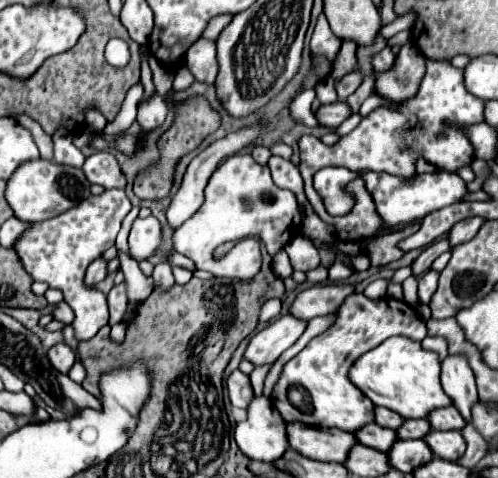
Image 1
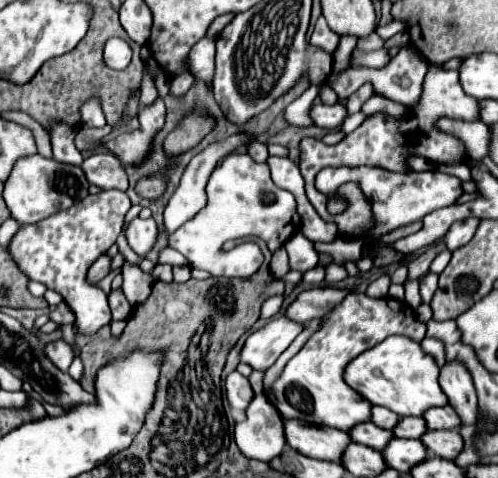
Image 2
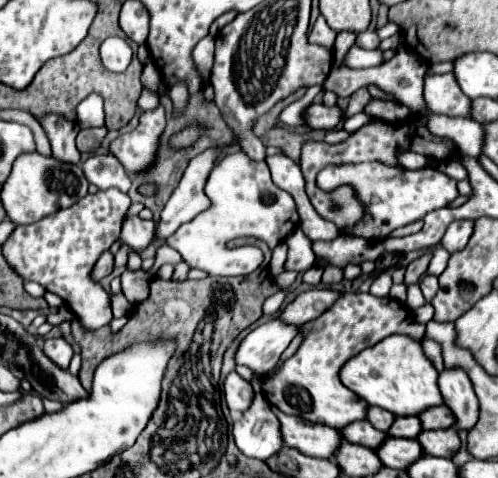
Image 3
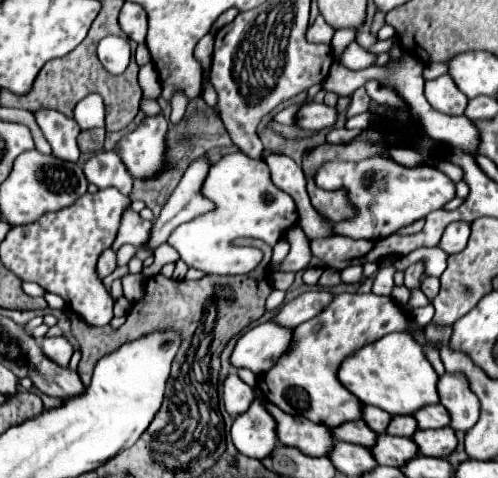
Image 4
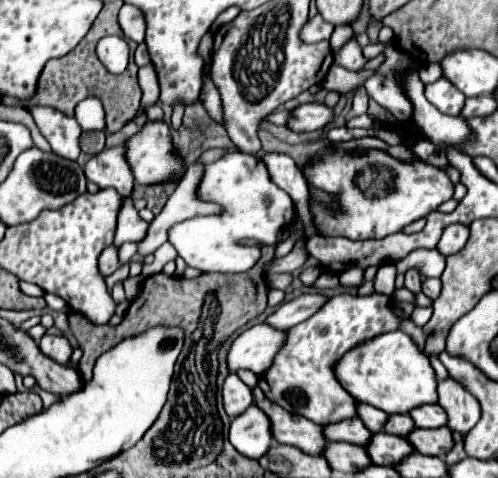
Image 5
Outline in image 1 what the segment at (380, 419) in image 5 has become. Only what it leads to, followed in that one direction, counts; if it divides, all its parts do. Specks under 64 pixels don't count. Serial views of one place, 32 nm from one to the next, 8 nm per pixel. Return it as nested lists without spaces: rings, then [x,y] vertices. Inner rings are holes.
[[[376,406],[376,424],[384,426],[384,428],[400,428],[400,424],[404,424],[404,418],[398,416],[396,412],[388,410],[388,408],[382,408],[382,406]]]

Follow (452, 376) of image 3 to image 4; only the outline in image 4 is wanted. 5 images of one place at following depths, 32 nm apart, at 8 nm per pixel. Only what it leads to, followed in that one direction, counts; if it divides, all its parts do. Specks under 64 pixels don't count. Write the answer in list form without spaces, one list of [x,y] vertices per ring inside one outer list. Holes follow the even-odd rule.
[[[446,372],[444,376],[440,376],[438,394],[440,404],[450,412],[450,428],[468,432],[478,422],[480,404],[476,400],[476,394],[468,388],[468,380],[464,378],[464,374]]]

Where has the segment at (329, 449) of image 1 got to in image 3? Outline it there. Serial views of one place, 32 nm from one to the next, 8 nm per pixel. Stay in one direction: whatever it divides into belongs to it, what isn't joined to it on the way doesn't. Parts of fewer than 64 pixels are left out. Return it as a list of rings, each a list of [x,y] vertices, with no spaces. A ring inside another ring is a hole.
[[[276,408],[274,412],[280,420],[282,438],[286,446],[292,446],[312,458],[336,460],[336,452],[346,442],[340,430],[328,428],[324,424],[308,424],[296,416],[286,416]]]

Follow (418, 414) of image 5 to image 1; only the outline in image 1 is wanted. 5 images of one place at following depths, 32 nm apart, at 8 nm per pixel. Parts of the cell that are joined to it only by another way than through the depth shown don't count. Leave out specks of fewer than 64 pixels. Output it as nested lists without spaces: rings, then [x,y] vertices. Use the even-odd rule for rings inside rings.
[[[450,406],[450,408],[438,408],[438,410],[430,412],[428,422],[430,422],[432,430],[462,430],[468,424],[460,416],[460,412],[456,412],[454,406]]]

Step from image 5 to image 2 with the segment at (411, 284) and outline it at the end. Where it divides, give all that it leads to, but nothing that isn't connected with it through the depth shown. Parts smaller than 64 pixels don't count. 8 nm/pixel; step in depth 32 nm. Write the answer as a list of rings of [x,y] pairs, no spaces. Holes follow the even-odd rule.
[[[438,242],[438,244],[432,244],[430,248],[426,248],[416,260],[412,260],[412,262],[408,264],[408,270],[410,270],[408,278],[414,278],[414,280],[422,278],[424,272],[430,270],[432,260],[434,260],[434,258],[438,256],[438,252],[442,252],[442,250],[446,250],[446,244],[444,244],[444,242]]]

